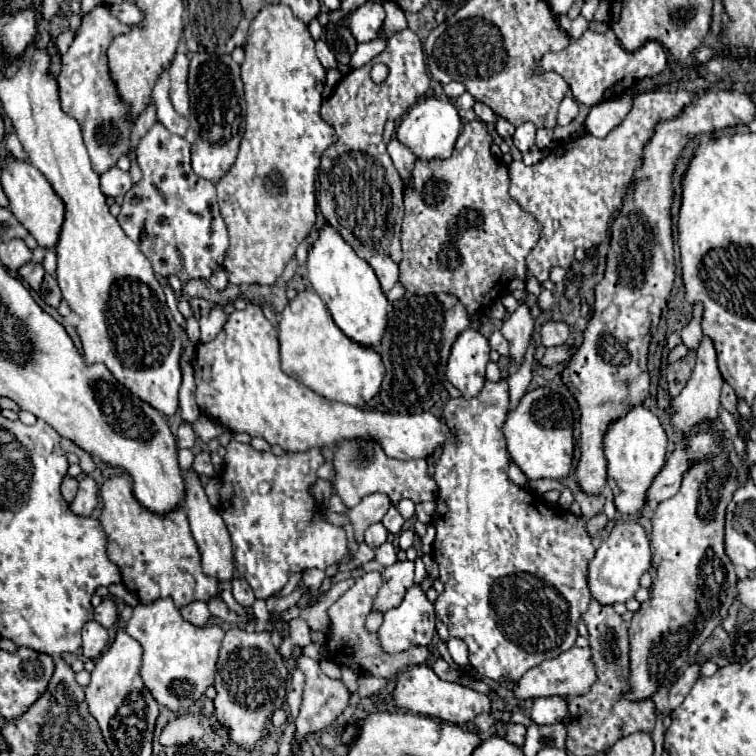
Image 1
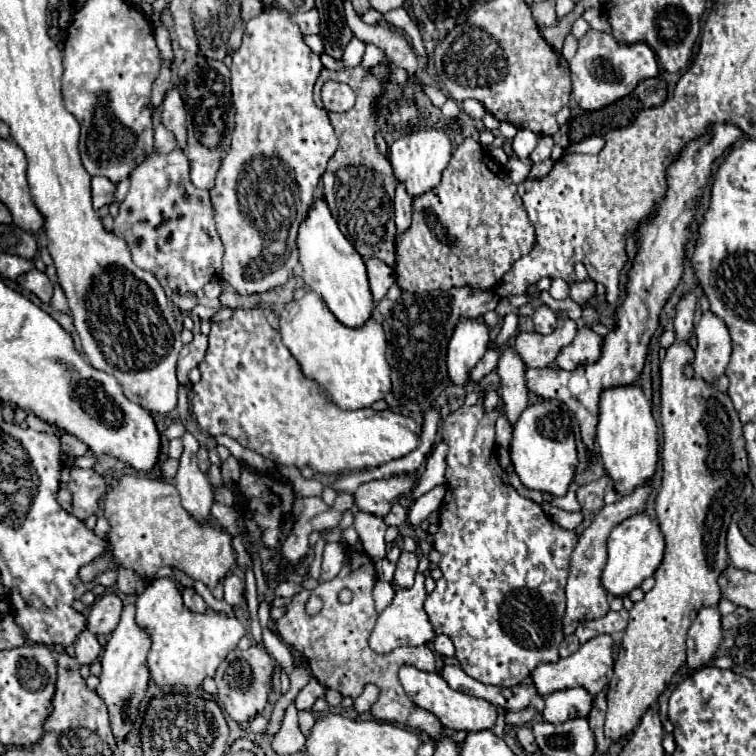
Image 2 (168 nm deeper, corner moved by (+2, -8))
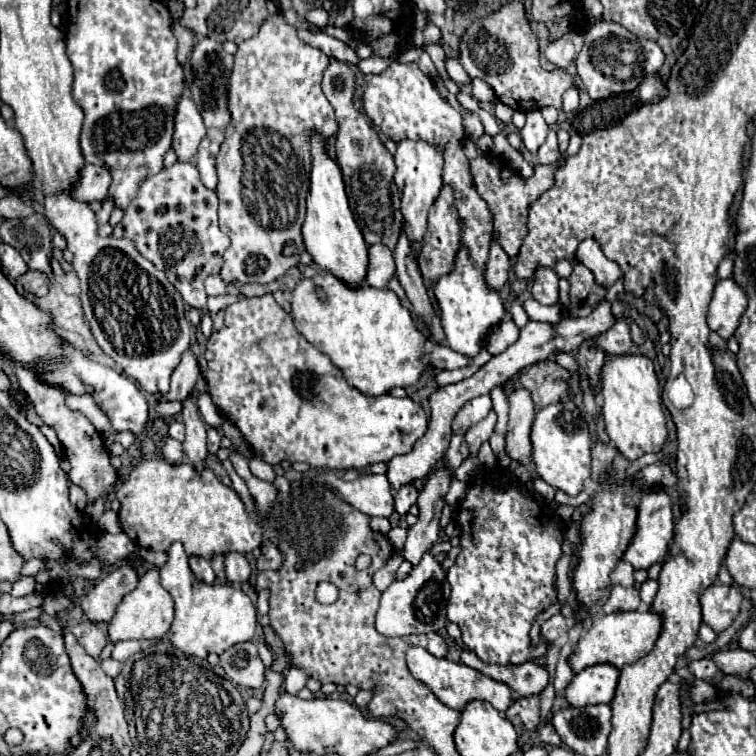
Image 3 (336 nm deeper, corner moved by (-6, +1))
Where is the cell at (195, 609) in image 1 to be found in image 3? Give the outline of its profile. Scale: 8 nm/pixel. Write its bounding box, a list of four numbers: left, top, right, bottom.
[190,556,216,584]

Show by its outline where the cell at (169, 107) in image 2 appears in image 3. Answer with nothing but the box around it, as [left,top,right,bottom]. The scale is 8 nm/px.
[172,96,206,160]

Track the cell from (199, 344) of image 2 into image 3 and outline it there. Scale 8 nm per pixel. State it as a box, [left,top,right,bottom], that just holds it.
[162,350,200,402]

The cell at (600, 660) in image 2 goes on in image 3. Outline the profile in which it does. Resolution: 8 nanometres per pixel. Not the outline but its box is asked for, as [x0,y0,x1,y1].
[568,612,660,672]

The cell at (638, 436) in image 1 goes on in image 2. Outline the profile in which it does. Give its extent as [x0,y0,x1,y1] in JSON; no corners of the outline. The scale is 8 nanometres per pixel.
[596,385,658,495]

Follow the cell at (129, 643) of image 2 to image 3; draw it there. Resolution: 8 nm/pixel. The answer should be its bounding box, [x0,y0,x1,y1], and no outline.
[107,568,174,642]

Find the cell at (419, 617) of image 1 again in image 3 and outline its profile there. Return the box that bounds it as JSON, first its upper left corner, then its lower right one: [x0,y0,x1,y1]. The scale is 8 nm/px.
[376,554,450,636]

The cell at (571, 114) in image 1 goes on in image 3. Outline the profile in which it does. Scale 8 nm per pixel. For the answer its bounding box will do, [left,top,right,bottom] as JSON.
[564,88,579,112]

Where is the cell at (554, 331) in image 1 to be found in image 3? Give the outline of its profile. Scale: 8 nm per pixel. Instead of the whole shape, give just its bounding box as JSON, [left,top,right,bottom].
[532,268,558,304]

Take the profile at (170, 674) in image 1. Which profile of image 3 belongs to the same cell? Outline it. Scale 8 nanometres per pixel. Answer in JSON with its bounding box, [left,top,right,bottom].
[160,542,256,658]

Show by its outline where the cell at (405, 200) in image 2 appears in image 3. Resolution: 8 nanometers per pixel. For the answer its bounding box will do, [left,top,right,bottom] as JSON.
[394,228,444,342]

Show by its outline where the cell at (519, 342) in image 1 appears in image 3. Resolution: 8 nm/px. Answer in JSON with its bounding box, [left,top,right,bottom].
[506,388,536,462]

